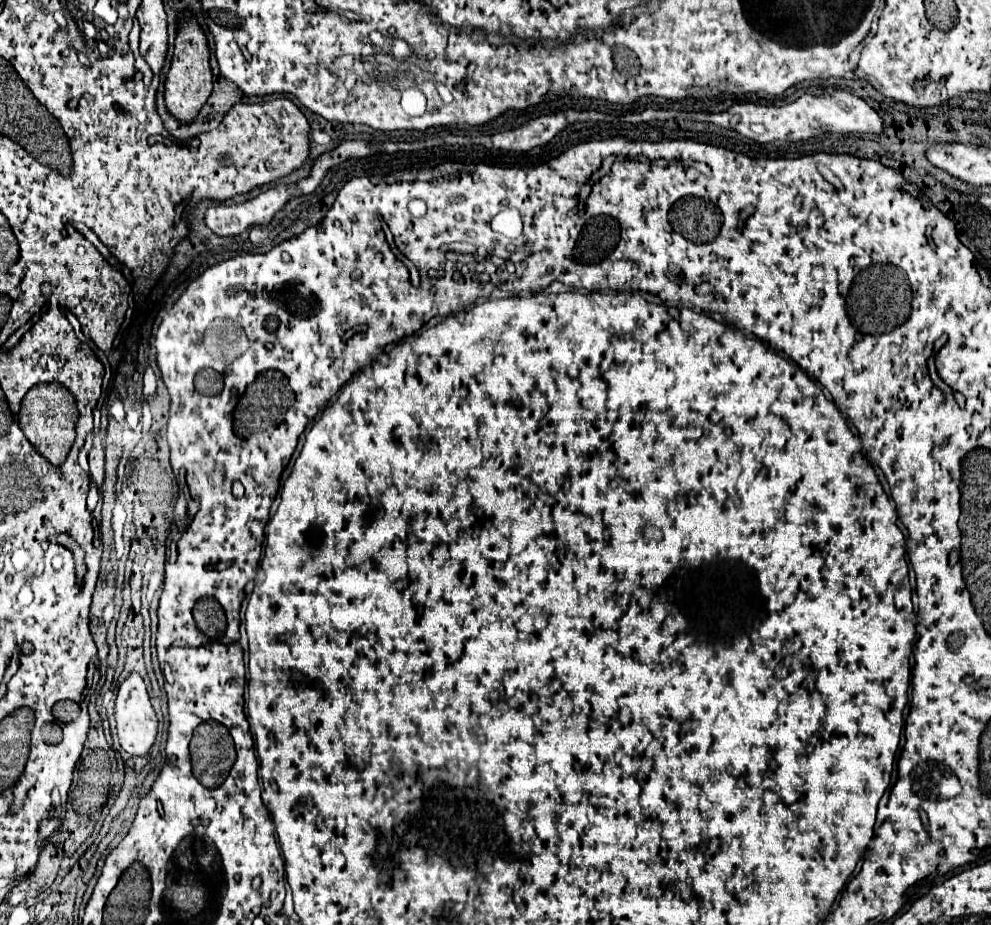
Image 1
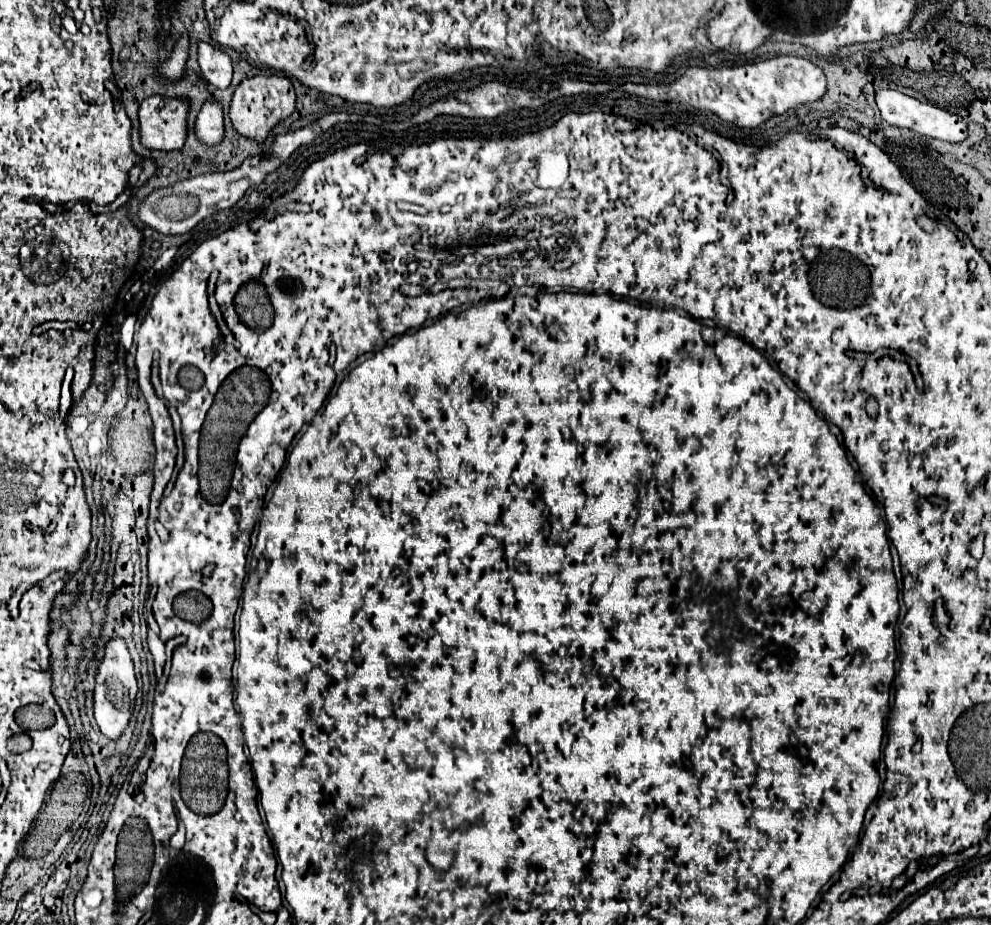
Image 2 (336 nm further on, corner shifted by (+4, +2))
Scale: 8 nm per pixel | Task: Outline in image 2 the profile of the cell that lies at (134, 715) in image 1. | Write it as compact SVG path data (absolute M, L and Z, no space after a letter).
M113 639L105 645L105 657L99 665L97 685L95 685L95 721L103 735L109 739L119 739L129 725L135 711L135 695L137 695L137 679L133 673L131 655L123 643L123 639Z

